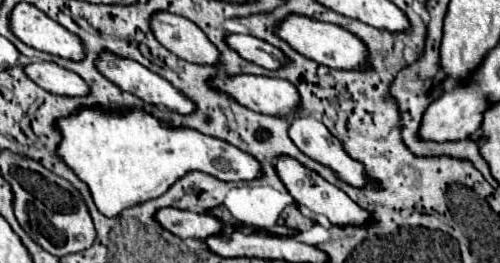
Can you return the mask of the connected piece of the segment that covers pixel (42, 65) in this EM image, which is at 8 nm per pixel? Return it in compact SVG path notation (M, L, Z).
M30 62L24 66L24 72L26 76L30 76L30 80L34 80L38 86L42 86L52 94L62 94L62 96L88 94L88 86L78 74L60 68L54 62Z

